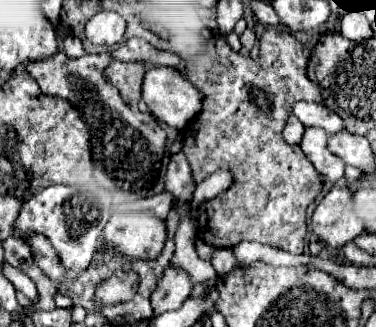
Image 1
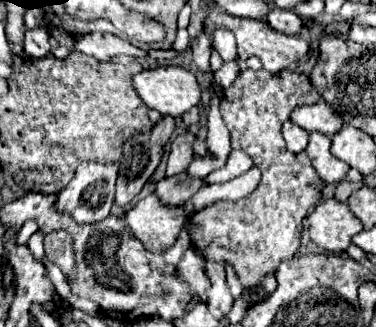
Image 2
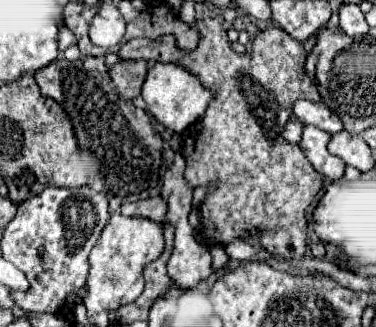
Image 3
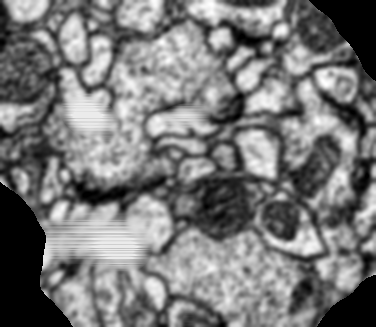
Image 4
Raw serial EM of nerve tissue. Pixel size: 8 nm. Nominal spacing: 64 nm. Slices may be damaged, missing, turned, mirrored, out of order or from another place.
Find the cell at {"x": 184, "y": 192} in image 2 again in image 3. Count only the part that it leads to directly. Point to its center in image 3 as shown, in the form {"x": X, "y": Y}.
{"x": 156, "y": 209}

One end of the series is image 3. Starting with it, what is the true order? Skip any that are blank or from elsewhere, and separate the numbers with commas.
3, 1, 4, 2

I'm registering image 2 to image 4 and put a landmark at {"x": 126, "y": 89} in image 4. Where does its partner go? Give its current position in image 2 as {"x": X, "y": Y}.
{"x": 285, "y": 162}

